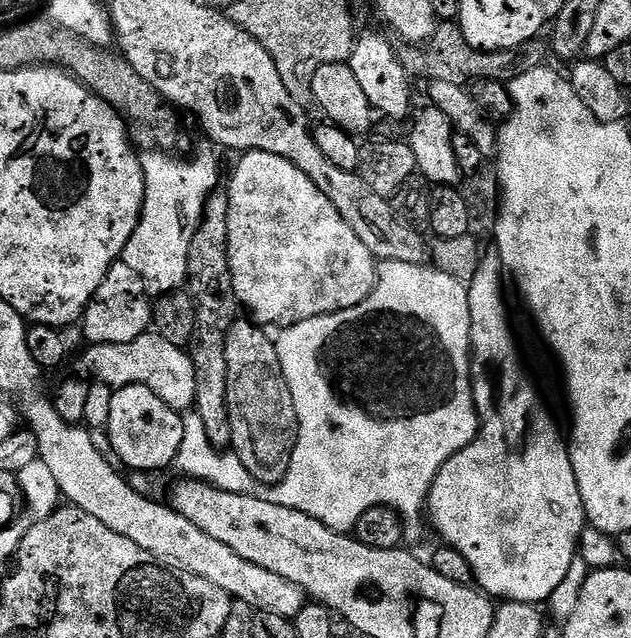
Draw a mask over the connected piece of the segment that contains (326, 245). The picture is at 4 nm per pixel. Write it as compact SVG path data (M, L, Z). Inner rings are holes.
M252 151L241 154L237 159L239 160L238 166L235 167L234 174L230 177L230 186L228 186L230 195L228 203L228 255L230 256L230 274L234 277L234 290L238 296L239 306L245 312L247 309L251 313L247 314L263 327L271 327L270 325L285 327L320 315L339 313L364 303L364 299L368 299L368 295L374 290L375 281L378 280L379 262L372 255L372 251L368 251L368 247L364 247L360 235L356 235L356 231L352 231L352 227L348 227L348 223L344 223L340 211L336 211L336 207L332 207L332 199L328 199L328 195L324 195L324 191L320 191L320 187L316 187L316 183L312 183L312 179L308 179L308 175L304 175L304 171L300 171L300 167L296 167L280 155L272 155L268 151Z

